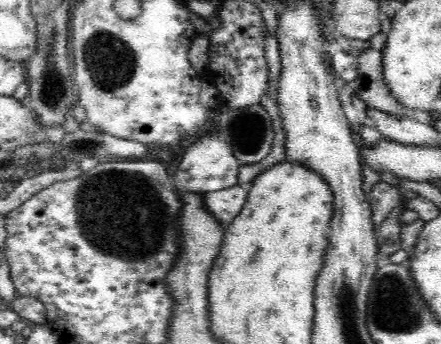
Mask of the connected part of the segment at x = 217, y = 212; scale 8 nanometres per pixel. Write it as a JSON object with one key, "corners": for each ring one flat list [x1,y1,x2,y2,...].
{"corners":[[240,185,233,186,229,190,219,190,213,194,207,193,203,197,204,207,215,216,217,222,221,222,223,226,231,224,241,208,247,202,247,190,244,190]]}

